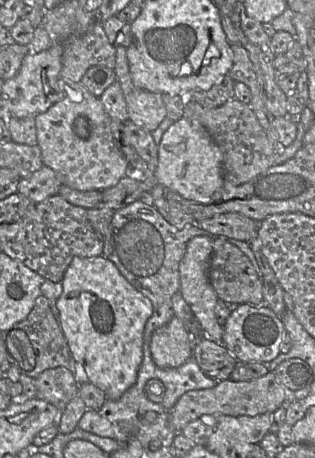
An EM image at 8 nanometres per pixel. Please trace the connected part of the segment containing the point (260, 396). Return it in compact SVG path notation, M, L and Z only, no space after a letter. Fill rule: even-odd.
M268 372L252 381L232 381L230 379L218 382L214 387L187 391L169 410L170 422L173 428L182 432L182 429L191 421L203 415L246 415L256 416L264 413L273 413L282 404L288 402L288 391L277 380L274 372Z

